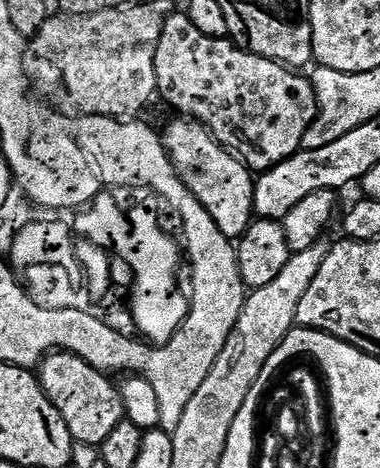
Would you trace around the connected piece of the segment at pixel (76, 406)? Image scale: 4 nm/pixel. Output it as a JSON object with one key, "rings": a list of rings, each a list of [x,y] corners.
{"rings":[[[60,350],[48,354],[37,368],[37,378],[49,401],[53,401],[57,413],[61,413],[74,442],[99,447],[105,441],[105,437],[109,437],[109,433],[113,433],[113,429],[117,429],[117,425],[124,422],[123,402],[116,384],[111,384],[107,380],[110,378],[104,372],[93,369],[93,365],[89,365],[81,357]]]}

